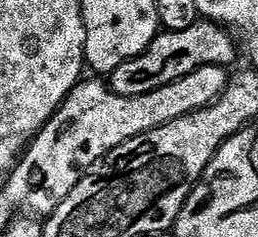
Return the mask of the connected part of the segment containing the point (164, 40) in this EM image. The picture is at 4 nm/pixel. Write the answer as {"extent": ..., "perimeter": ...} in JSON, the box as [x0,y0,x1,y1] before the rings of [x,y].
{"extent":[108,18,238,96],"perimeter":[[[205,18],[188,26],[188,30],[159,31],[142,53],[128,62],[120,62],[120,66],[108,74],[110,89],[121,96],[152,94],[160,86],[168,86],[184,78],[184,74],[192,74],[192,70],[200,70],[204,66],[229,69],[230,63],[238,56],[234,44],[236,45],[235,37],[227,29]]]}

